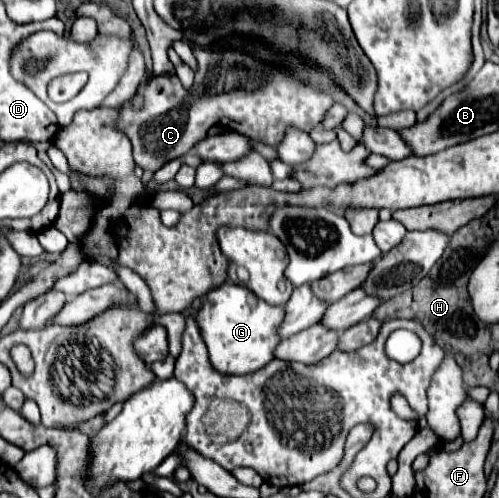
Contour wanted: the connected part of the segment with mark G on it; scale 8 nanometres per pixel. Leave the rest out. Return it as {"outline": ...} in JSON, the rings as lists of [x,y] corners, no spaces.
{"outline":[[[226,281],[218,289],[212,289],[194,315],[200,337],[208,349],[210,365],[222,375],[246,375],[270,363],[274,359],[274,345],[278,345],[280,339],[276,327],[282,321],[282,313],[282,307],[266,305],[266,301],[254,297],[244,285]]]}

